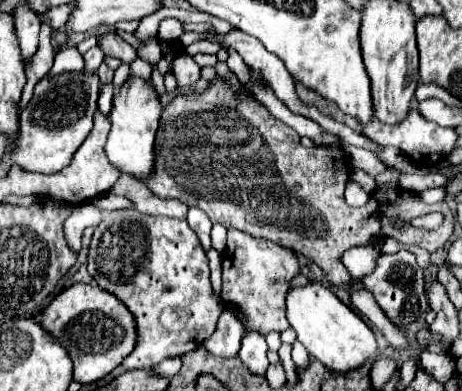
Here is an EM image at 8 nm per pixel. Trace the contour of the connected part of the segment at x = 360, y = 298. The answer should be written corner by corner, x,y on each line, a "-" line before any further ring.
351,289
351,305
357,307
357,311
361,311
391,341
391,345
399,345
399,347
407,345
407,341
403,339
403,333
395,329
387,321
387,317
383,317
383,311
377,307
377,303
367,293
367,289

